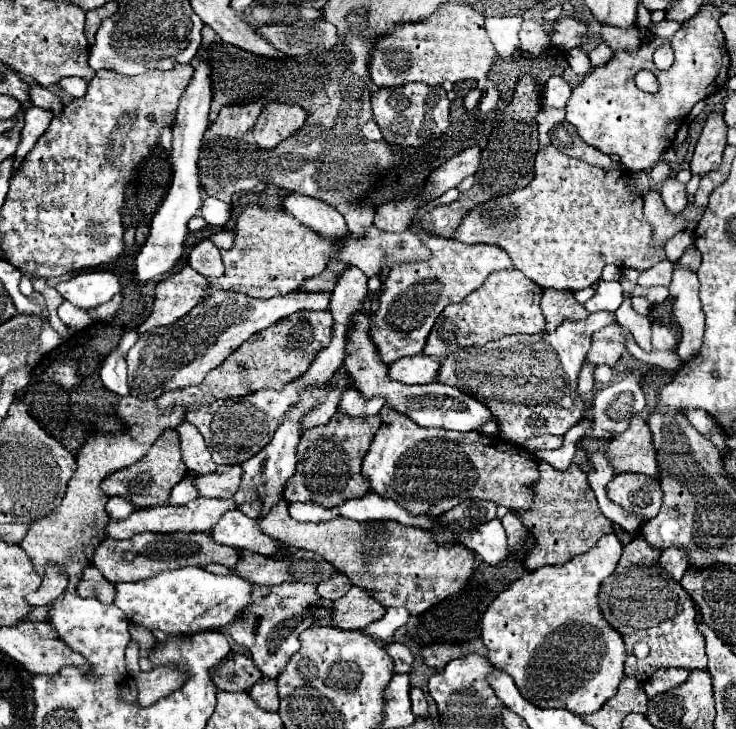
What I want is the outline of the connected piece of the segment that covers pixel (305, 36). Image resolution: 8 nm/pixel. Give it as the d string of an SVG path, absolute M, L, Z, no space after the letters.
M322 20L306 22L300 26L262 26L262 28L256 28L256 32L264 40L270 40L270 44L286 56L304 56L310 52L326 52L338 42L336 28L330 22L322 22Z

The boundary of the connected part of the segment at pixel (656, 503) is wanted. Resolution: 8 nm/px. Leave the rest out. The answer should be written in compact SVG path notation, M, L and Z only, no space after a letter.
M616 474L608 486L606 486L606 492L608 492L608 498L622 506L624 510L636 514L636 516L642 516L646 520L654 518L660 510L660 502L662 502L662 490L658 488L658 480L656 478L650 478L650 476L644 476L644 474Z

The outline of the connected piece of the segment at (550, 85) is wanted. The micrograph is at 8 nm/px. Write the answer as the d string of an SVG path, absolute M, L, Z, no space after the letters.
M552 76L544 86L542 102L544 106L550 106L550 108L564 108L568 104L570 94L572 94L570 84L562 76Z

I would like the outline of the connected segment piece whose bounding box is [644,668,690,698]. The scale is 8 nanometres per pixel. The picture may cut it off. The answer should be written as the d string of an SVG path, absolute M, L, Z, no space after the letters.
M670 668L670 670L658 670L654 676L644 684L644 692L648 698L654 698L660 692L666 692L678 684L682 684L688 678L688 670L682 668Z

